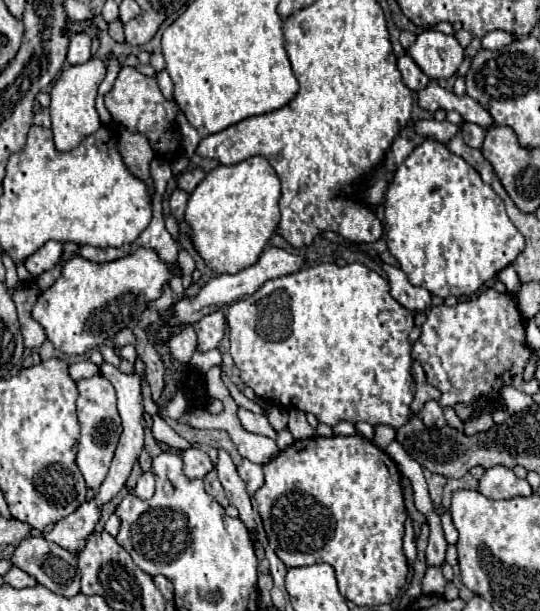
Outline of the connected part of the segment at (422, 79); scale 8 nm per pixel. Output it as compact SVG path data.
M404 54L404 56L400 56L400 58L396 60L396 68L400 70L404 84L406 84L410 90L414 90L414 92L422 90L422 86L426 86L426 84L430 82L430 78L412 62L412 58L410 58L408 54Z

